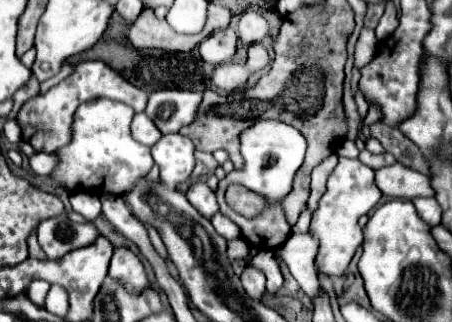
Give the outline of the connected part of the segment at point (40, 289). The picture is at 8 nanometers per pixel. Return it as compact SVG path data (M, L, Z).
M35 280L35 282L31 282L31 284L27 286L27 296L29 296L31 301L36 305L43 306L47 296L47 290L49 290L48 282Z

